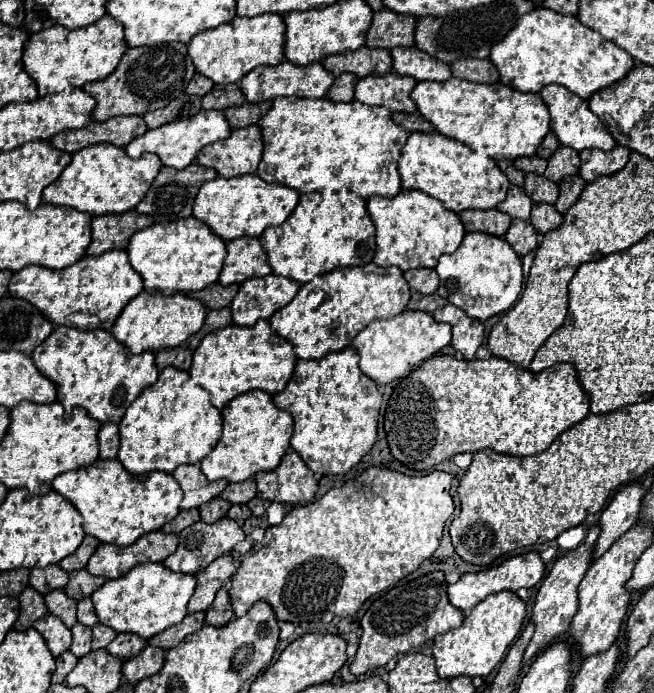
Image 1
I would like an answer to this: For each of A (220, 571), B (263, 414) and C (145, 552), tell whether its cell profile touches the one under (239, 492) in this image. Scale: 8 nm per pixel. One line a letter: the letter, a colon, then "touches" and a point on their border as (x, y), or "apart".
A: apart
B: touches (241, 481)
C: apart

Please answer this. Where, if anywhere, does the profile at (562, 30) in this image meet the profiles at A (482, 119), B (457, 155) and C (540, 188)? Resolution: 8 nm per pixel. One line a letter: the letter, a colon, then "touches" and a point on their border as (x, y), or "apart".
A: touches (517, 90)
B: apart
C: apart

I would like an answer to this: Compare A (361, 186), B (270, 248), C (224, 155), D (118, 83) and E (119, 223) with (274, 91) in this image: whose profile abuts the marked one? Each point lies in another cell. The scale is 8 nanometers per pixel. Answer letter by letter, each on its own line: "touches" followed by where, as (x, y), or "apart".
A: touches (298, 97)
B: apart
C: apart
D: apart
E: apart

